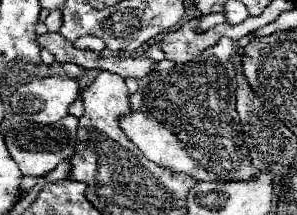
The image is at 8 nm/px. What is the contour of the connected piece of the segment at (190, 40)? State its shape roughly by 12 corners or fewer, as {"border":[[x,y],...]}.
{"border":[[198,18],[170,30],[158,46],[184,64],[220,40],[212,28],[196,32]]}

